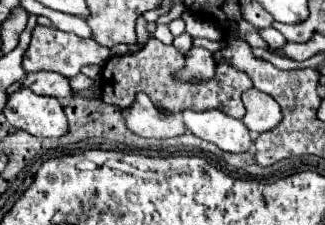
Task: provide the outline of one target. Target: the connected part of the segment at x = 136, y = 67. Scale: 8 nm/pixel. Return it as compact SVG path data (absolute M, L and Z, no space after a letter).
M150 38L146 46L134 54L112 56L102 68L102 100L118 108L128 108L138 92L144 92L154 100L154 106L164 112L182 112L186 108L204 112L220 110L232 118L244 116L244 104L240 94L252 86L244 72L234 72L230 64L216 64L216 78L198 84L184 84L174 80L174 72L184 66L184 56L174 48L166 46L156 38Z

